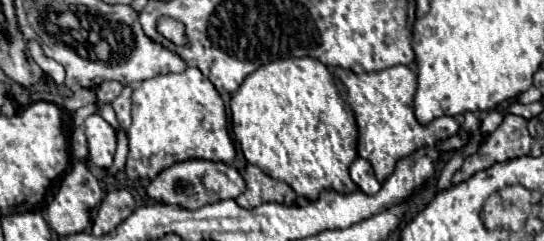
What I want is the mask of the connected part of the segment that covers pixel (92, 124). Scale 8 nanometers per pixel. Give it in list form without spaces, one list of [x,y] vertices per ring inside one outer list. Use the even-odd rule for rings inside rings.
[[[99,114],[85,120],[85,136],[89,144],[89,162],[97,168],[109,168],[115,154],[115,130]]]

